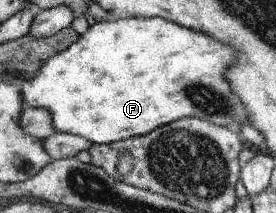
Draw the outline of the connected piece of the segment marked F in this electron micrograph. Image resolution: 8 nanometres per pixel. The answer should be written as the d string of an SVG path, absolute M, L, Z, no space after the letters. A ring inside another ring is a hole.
M120 18L117 21L109 22L109 20L93 20L83 35L79 36L75 44L68 47L65 51L52 55L40 68L38 72L25 81L19 82L22 91L22 98L25 105L31 107L45 108L52 115L52 122L56 131L65 132L83 136L93 144L110 144L116 141L129 139L131 136L142 136L158 127L167 125L181 118L201 118L202 120L211 119L211 123L221 125L221 127L229 127L231 131L240 134L237 125L247 123L247 115L245 115L245 107L241 103L241 99L237 94L233 95L233 90L229 89L229 83L225 81L225 71L227 67L235 61L237 53L223 43L217 43L217 39L209 37L209 35L201 35L197 31L189 31L177 23L169 23L165 19L129 19Z

